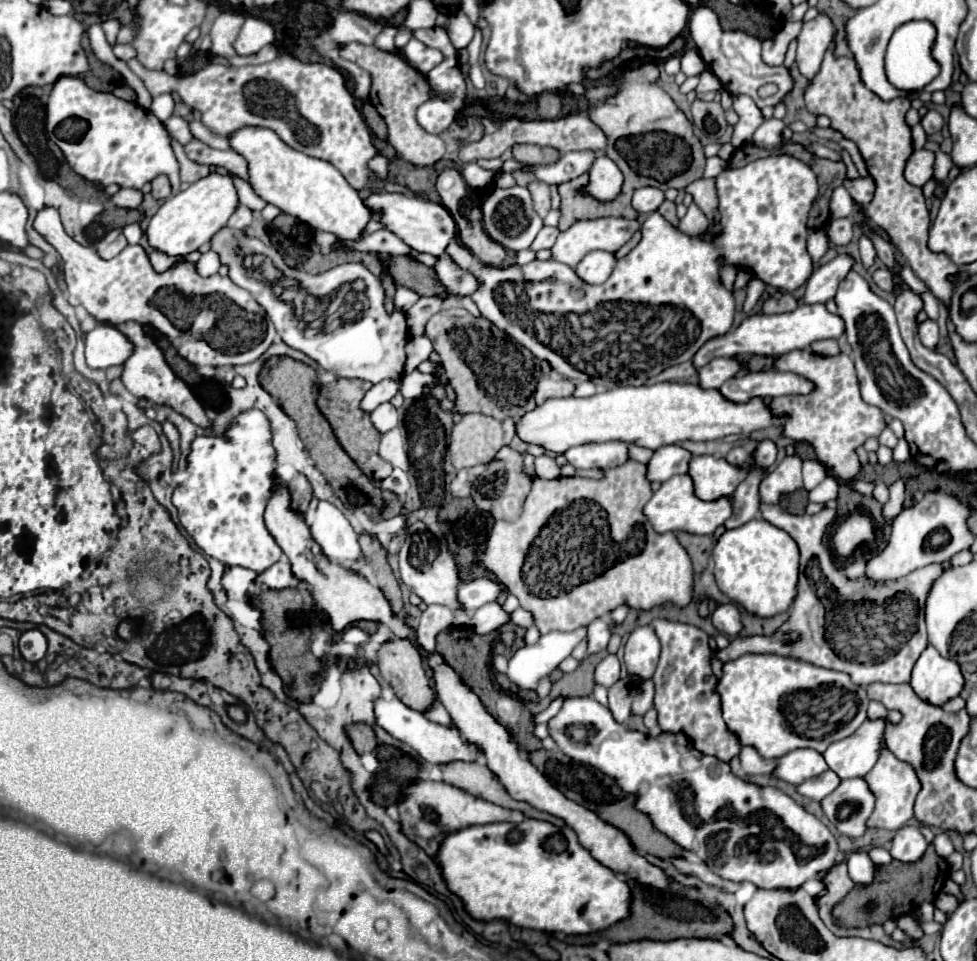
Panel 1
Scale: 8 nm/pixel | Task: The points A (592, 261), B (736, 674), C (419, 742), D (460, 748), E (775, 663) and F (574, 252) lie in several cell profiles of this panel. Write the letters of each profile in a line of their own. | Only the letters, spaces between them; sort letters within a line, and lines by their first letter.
A
B E
C D
F

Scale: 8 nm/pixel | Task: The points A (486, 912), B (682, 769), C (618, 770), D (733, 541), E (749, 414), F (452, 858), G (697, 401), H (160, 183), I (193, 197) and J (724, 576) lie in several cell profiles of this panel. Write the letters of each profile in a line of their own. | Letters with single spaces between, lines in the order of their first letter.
A F
B C
D J
E G
H
I

